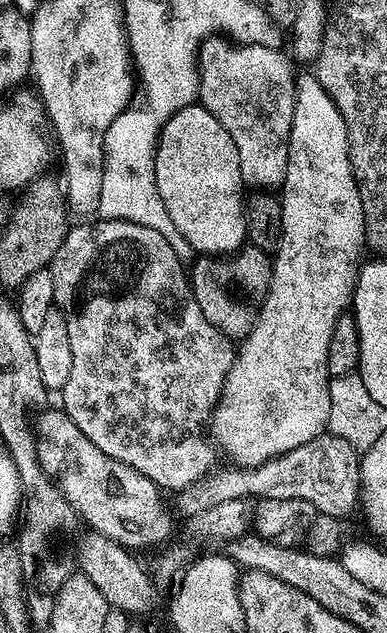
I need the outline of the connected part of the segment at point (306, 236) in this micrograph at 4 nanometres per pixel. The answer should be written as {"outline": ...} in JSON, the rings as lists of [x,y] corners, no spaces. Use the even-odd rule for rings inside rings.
{"outline":[[[306,72],[306,74],[299,73],[294,83],[294,111],[292,112],[292,128],[290,129],[290,143],[288,143],[288,168],[286,169],[286,175],[282,181],[280,187],[280,197],[282,199],[282,235],[278,241],[278,249],[272,258],[272,265],[274,271],[270,277],[270,290],[266,293],[266,298],[262,302],[262,308],[258,312],[258,320],[255,322],[252,332],[241,339],[240,345],[237,347],[234,355],[234,363],[228,376],[226,377],[226,383],[222,389],[222,397],[219,399],[217,406],[213,412],[212,420],[212,434],[213,437],[222,444],[223,448],[235,458],[239,467],[245,468],[247,466],[259,466],[264,464],[268,460],[272,460],[276,456],[280,456],[284,452],[292,452],[292,448],[300,448],[300,444],[308,444],[308,440],[312,440],[316,436],[320,436],[329,427],[330,424],[330,373],[328,372],[328,340],[332,340],[332,328],[336,328],[336,320],[340,320],[340,316],[347,313],[351,309],[352,299],[354,297],[354,285],[358,279],[359,269],[364,261],[364,255],[362,250],[367,249],[366,245],[366,225],[364,224],[364,208],[360,204],[360,192],[356,188],[356,180],[354,179],[354,173],[352,172],[352,164],[350,163],[350,153],[348,152],[348,132],[346,131],[346,125],[344,124],[344,116],[340,116],[340,112],[336,108],[336,104],[332,100],[332,96],[328,96],[328,92],[324,90],[320,84],[320,80],[313,72]]]}

